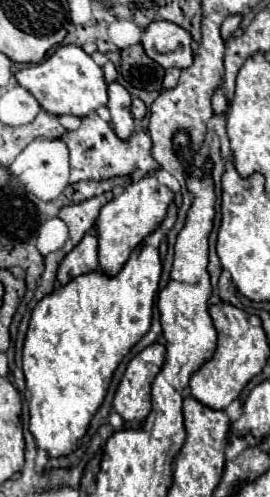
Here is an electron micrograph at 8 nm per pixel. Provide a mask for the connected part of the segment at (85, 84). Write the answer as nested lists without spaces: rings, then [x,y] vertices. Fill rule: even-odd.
[[[74,44],[58,46],[46,60],[18,70],[16,80],[22,88],[30,90],[30,94],[34,94],[40,106],[50,114],[86,116],[98,106],[106,104],[106,80],[102,68],[92,60],[90,54]]]

